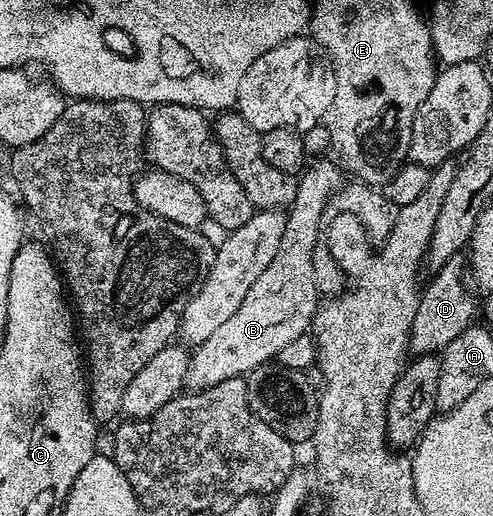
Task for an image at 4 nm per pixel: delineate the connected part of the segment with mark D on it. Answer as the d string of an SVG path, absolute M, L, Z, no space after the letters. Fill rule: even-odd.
M457 253L443 267L430 275L431 283L422 287L417 304L417 316L413 316L411 335L407 341L407 349L412 355L438 355L467 326L472 325L474 314L477 314L476 295L465 277L465 258ZM464 278L464 279L463 279ZM468 286L468 287L467 287ZM472 294L472 295L471 295Z

